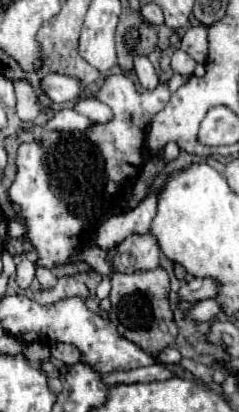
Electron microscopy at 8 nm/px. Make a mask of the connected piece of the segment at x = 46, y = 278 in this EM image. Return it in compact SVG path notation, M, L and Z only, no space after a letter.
M37 267L37 281L41 283L43 289L53 289L55 283L57 283L57 277L51 269L45 269L45 267Z

